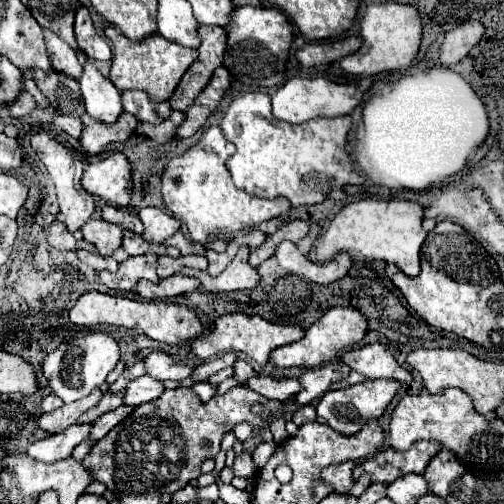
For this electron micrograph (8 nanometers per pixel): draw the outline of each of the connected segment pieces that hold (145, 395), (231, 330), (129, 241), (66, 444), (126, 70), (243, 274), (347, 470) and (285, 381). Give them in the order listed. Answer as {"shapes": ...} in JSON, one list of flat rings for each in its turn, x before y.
{"shapes":[[[141,376,133,382,129,382,127,390,125,390,125,404,145,404,151,400,157,400,163,394,165,386,161,380,155,380,151,376]],[[235,312,235,314,225,314,221,316,217,322,215,322,215,330,207,336,199,336,193,340,191,348,193,352,201,358,201,360,211,360,215,356,221,356,225,352,235,352,237,356,245,356,245,358,251,358,255,360,257,364,265,366,267,360,269,360,269,354,279,348,279,346,285,346,285,344,291,344,291,342,297,342,305,332,299,328,299,326,293,326,293,324,273,324,261,316,247,316,247,314,241,314,241,312]],[[125,230,123,234,123,248,129,256,137,256,137,254,147,254,147,252,155,252,159,256,181,256,177,248,173,246,163,246,163,244,149,244,147,240,143,240,141,236,137,236,135,232,131,230]],[[73,424,73,426,65,428,63,432,57,432,57,434,43,438,43,440,33,442,27,448,27,454,39,462,45,462,45,464,67,458,67,456,71,456,73,448,89,436,91,426,93,424]],[[107,26,105,36,111,40,113,46,113,66,111,66,109,80,119,90,141,90,153,102,169,100,185,70,197,60,197,50,171,42,161,34,153,34,143,42,129,42,129,38,125,38,115,26]],[[243,246,237,252,237,256,233,258,233,262,219,276,211,276,209,272,195,270,195,268,183,268,181,274,201,280,203,288,207,288,209,292,251,290,251,288,255,288,259,284,261,276,257,272,257,268,247,262,247,258,249,258,249,246]],[[347,460,347,462,341,462,341,464,327,466,325,470,321,470,321,476,323,476,323,480,327,480,335,486,335,492,359,496,369,486,369,476,353,480,353,468,355,468,355,462]],[[257,376,257,378,249,378,247,386,251,390,255,390,257,394,265,396,265,398,271,398,271,400,287,400,291,396,297,394,297,390,301,390,301,384,299,384,299,378,281,378,281,380,275,380,275,378,269,378,269,376]]]}

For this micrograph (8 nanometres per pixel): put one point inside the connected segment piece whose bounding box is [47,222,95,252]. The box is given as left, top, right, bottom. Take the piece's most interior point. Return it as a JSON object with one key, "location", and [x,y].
{"location":[59,237]}

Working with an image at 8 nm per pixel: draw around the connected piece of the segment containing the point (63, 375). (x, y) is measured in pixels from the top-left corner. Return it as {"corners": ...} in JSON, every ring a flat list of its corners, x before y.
{"corners":[[89,332,87,336,65,342,55,352,47,354,43,362,43,374,51,386,51,392,63,398,65,404,71,404,91,394,91,390,99,388,107,380,107,374,117,366,119,358,121,354,115,338,105,332]]}

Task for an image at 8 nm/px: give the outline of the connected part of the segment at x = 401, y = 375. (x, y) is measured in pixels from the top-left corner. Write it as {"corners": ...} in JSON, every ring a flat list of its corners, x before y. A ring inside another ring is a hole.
{"corners":[[381,342,367,344,361,348,351,348,343,354,343,360,351,370,357,370,367,378,393,378,403,384,413,380,411,372,399,366,391,350]]}

